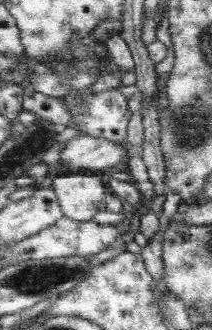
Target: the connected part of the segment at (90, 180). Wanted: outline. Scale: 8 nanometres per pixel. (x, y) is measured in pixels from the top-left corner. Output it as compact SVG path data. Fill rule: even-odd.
M55 172L48 179L47 183L54 188L58 196L61 216L66 216L75 222L90 222L99 211L98 204L105 197L106 188L100 176L93 173L85 174L62 174Z

